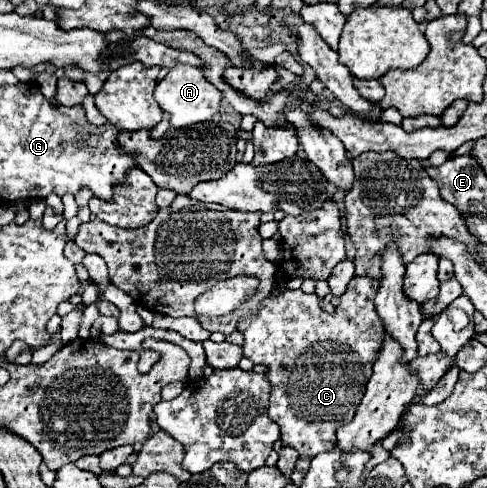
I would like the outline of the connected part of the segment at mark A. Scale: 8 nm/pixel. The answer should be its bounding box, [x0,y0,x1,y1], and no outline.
[154,63,222,129]

